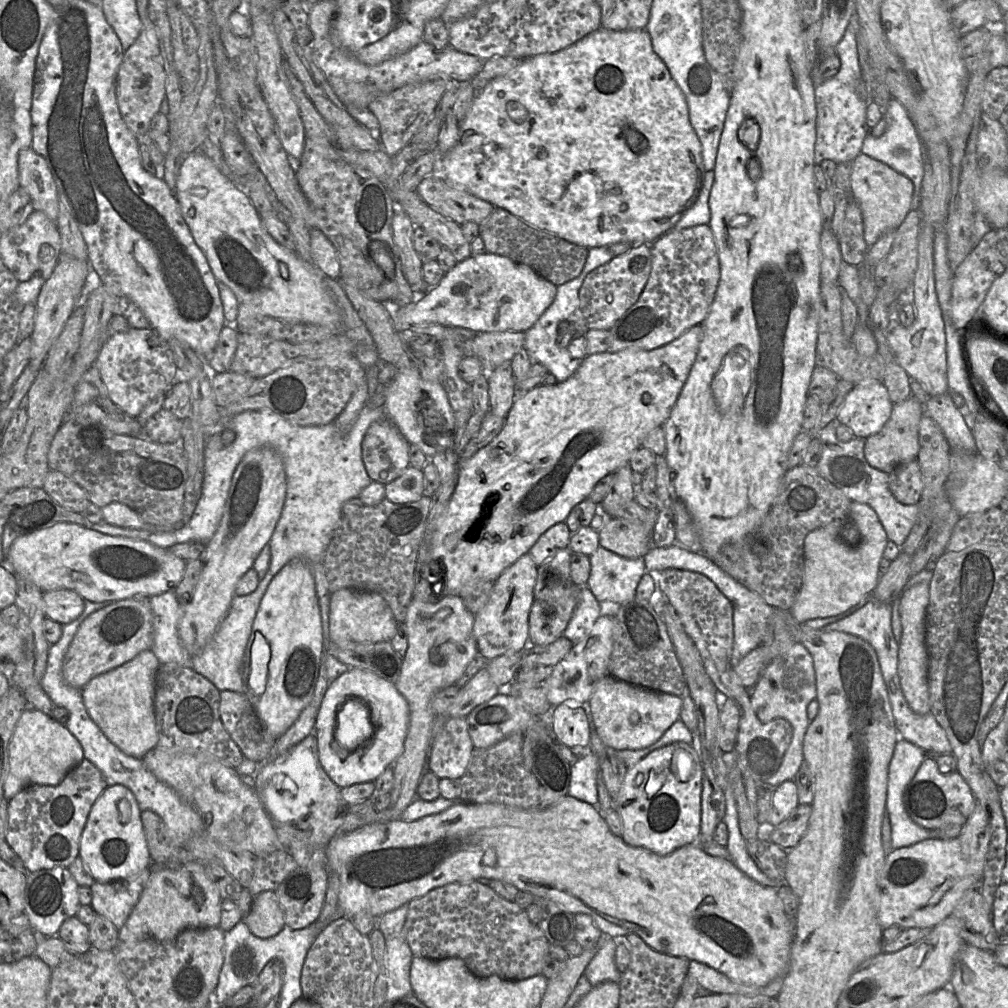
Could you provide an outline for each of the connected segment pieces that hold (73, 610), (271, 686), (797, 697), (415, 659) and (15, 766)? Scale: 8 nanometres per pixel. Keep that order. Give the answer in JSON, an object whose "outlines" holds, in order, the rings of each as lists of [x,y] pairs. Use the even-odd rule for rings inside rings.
{"outlines":[[[[73,590],[45,591],[42,598],[46,617],[61,625],[74,621],[84,610],[84,599]]],[[[291,561],[272,578],[260,601],[242,663],[244,694],[273,737],[284,734],[312,701],[324,650],[314,575],[305,561]]],[[[800,643],[791,646],[783,655],[773,659],[753,686],[750,704],[762,723],[774,719],[786,720],[792,729],[792,736],[777,771],[765,782],[773,787],[786,780],[794,780],[803,759],[803,740],[810,720],[807,716],[809,703],[816,699],[816,676],[813,659],[809,651]]],[[[445,595],[437,602],[413,598],[401,624],[407,635],[408,647],[402,657],[400,675],[395,683],[409,706],[409,723],[402,749],[393,764],[394,782],[389,806],[381,813],[382,821],[399,819],[409,804],[417,798],[417,787],[427,769],[432,724],[435,714],[431,709],[434,694],[454,685],[470,661],[477,655],[478,647],[473,634],[475,615],[457,595]]],[[[32,707],[18,719],[8,750],[9,769],[3,785],[7,801],[30,785],[58,785],[84,759],[81,744],[65,725]]]]}

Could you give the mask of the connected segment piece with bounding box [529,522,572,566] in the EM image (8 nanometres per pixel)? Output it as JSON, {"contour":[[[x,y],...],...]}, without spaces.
{"contour":[[[559,522],[544,532],[531,547],[529,554],[537,566],[540,566],[560,550],[568,549],[572,532],[565,522]]]}

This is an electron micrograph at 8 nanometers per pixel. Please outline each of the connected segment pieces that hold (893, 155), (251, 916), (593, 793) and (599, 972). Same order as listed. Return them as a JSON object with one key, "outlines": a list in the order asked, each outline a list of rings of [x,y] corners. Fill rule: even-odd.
{"outlines":[[[[892,98],[883,110],[883,117],[888,121],[887,130],[880,136],[873,136],[868,133],[863,142],[861,153],[887,164],[909,178],[914,186],[910,210],[919,210],[921,185],[925,173],[923,143],[907,109],[896,98]]],[[[263,891],[256,895],[243,919],[251,933],[262,939],[277,935],[286,926],[275,891]]],[[[589,747],[571,749],[579,759],[571,765],[568,795],[597,807],[597,776],[601,771],[599,760]]],[[[608,936],[600,940],[598,951],[587,965],[584,975],[588,981],[595,987],[603,982],[612,981],[619,983],[622,973],[615,964],[616,941]]]]}

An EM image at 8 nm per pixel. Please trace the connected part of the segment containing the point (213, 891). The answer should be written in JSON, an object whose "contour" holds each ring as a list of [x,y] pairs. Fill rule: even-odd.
{"contour":[[[200,861],[184,863],[177,870],[164,869],[152,872],[138,902],[124,925],[119,929],[118,941],[119,943],[137,942],[145,938],[168,941],[187,928],[217,927],[221,918],[221,901],[217,886],[208,877]]]}

